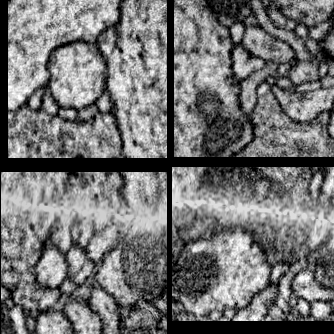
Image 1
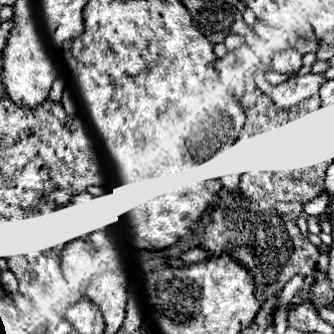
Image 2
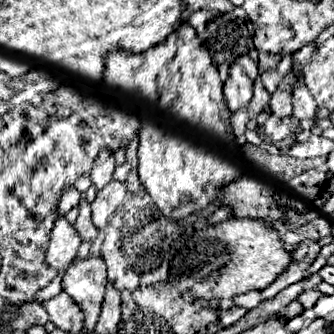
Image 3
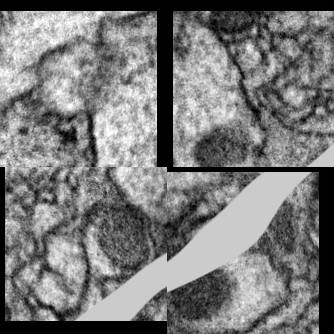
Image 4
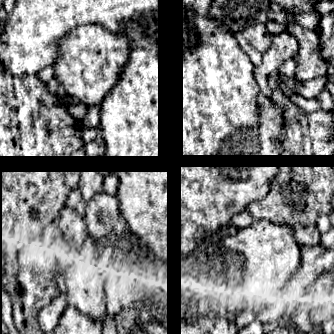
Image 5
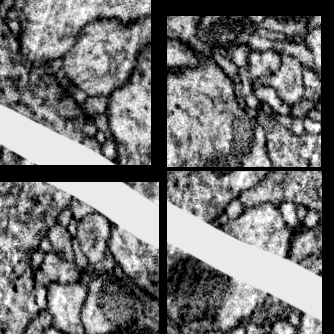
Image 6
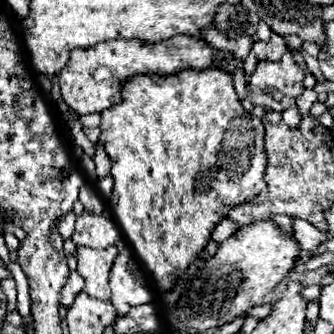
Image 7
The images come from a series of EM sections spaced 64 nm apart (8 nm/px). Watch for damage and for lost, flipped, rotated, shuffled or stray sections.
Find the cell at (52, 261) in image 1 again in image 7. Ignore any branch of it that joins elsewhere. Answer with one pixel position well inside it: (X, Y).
(89, 231)

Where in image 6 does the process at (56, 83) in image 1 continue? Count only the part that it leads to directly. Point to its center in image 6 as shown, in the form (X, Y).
(102, 60)

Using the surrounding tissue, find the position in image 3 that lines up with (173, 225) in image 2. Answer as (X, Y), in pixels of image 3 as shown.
(194, 187)

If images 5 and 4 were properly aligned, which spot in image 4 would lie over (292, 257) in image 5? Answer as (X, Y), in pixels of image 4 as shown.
(281, 283)

